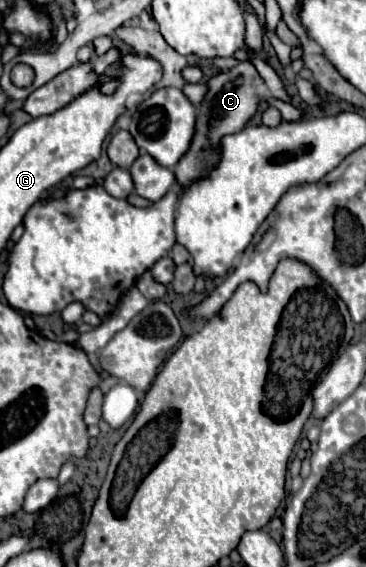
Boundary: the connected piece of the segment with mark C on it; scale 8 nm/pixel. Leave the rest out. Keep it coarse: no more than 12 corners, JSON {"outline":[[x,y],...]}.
{"outline":[[251,59],[207,83],[197,131],[175,177],[183,187],[219,161],[219,141],[255,115]]}

